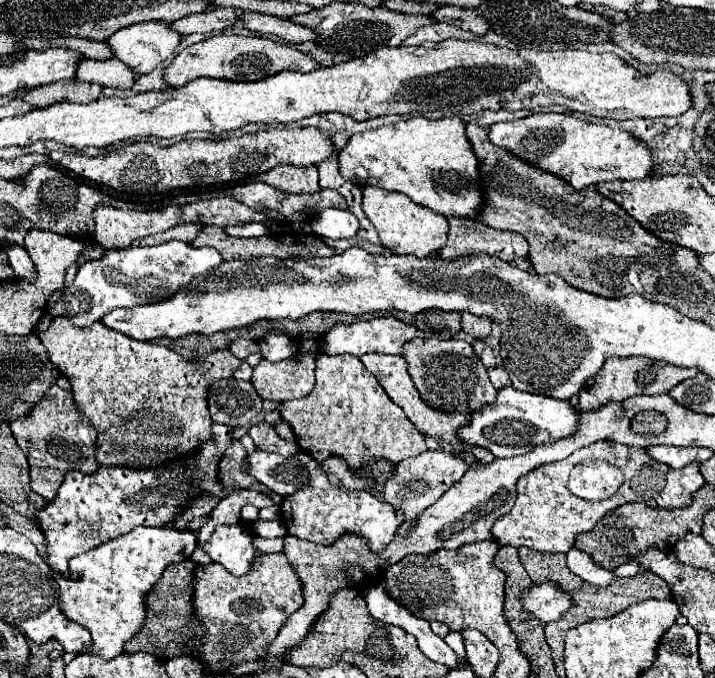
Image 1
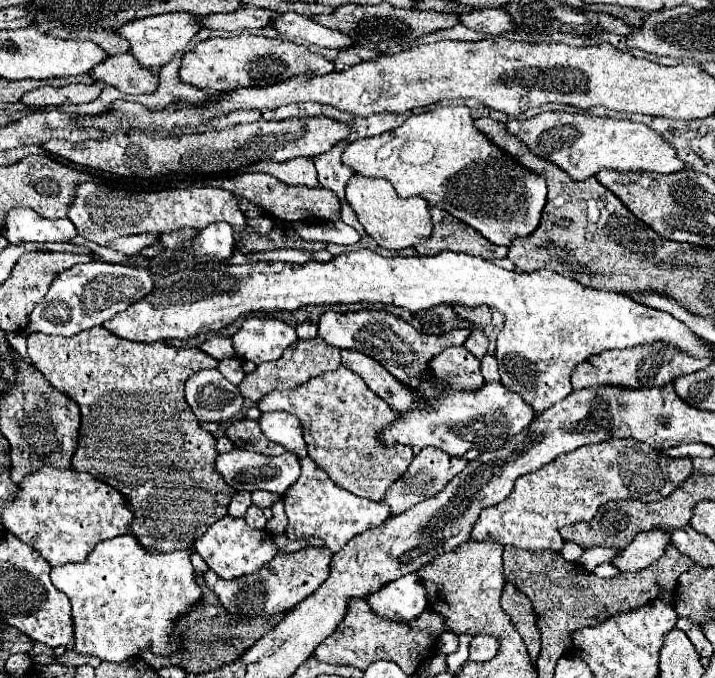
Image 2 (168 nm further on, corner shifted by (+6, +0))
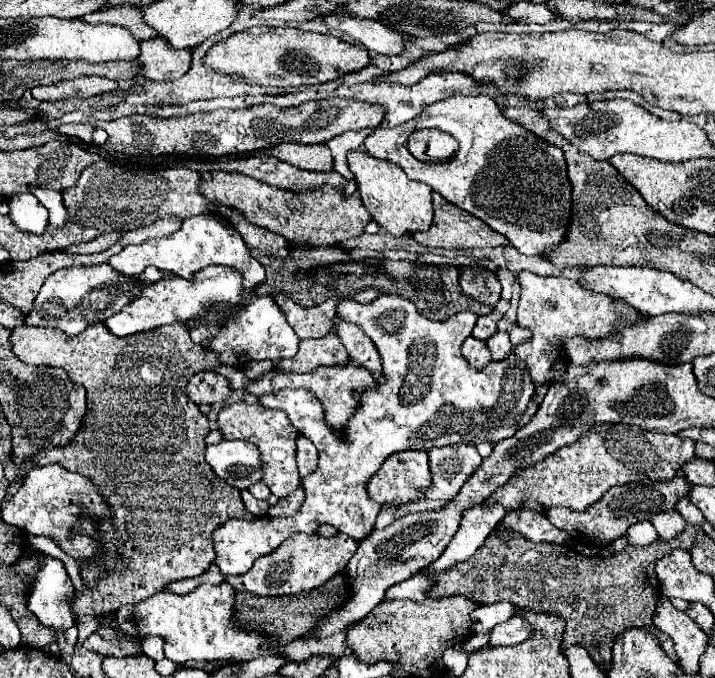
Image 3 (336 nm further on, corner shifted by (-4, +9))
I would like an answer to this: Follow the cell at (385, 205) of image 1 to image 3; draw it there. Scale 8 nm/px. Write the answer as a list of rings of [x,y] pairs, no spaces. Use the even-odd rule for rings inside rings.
[[[347,152],[349,170],[355,176],[357,190],[361,194],[363,206],[371,212],[373,220],[389,230],[395,236],[403,236],[409,232],[423,232],[433,222],[433,206],[431,206],[431,188],[427,184],[415,182],[405,176],[405,172],[387,160],[377,160],[367,152]]]

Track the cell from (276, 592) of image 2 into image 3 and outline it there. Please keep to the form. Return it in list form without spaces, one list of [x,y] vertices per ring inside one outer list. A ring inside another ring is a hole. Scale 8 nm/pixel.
[[[295,534],[285,540],[275,552],[259,558],[247,574],[225,576],[225,582],[229,582],[239,592],[251,592],[257,596],[299,594],[325,584],[331,576],[335,576],[335,572],[343,572],[355,550],[357,542],[347,534],[337,534],[333,538],[323,538],[317,534]]]

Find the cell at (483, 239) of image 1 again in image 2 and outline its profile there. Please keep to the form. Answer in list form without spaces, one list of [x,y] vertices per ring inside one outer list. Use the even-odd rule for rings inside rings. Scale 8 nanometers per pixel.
[[[431,207],[433,215],[433,235],[417,245],[419,255],[437,255],[441,251],[461,251],[467,255],[479,255],[483,259],[503,259],[507,257],[507,249],[501,245],[493,245],[489,239],[479,235],[473,227],[455,219],[453,215]]]

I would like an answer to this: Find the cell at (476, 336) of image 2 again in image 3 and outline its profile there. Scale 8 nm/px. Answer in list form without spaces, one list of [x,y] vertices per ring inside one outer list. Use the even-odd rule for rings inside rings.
[[[493,310],[487,316],[479,316],[479,320],[477,320],[471,336],[479,338],[479,340],[487,340],[489,336],[493,336],[497,332],[497,320],[499,318],[501,318],[501,312],[497,312],[497,310]]]

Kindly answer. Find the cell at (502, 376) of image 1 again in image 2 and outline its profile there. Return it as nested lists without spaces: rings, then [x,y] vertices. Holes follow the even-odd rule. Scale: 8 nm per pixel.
[[[489,353],[481,359],[481,375],[485,377],[485,381],[487,381],[487,383],[491,383],[491,381],[499,381],[497,361],[495,361],[495,357],[493,357],[493,355],[489,355]]]

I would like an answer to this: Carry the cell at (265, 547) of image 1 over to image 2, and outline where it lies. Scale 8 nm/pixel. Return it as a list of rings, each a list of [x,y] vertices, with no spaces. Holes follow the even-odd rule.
[[[281,533],[281,535],[275,535],[275,537],[273,537],[273,543],[277,545],[277,553],[291,553],[291,551],[299,551],[307,546],[325,546],[323,541],[321,541],[319,538],[309,537],[307,539],[289,541],[289,539],[287,539],[283,533]]]

